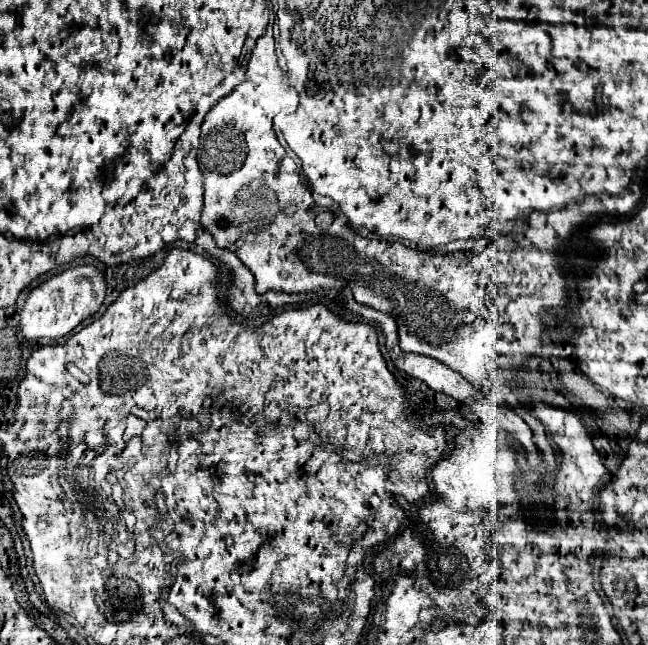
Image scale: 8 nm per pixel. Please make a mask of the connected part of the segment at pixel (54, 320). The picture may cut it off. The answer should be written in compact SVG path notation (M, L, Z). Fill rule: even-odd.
M82 264L68 268L60 274L50 276L46 282L28 292L26 302L20 310L20 330L26 340L62 338L70 334L88 316L92 316L104 302L104 296L106 296L106 280L96 266Z

